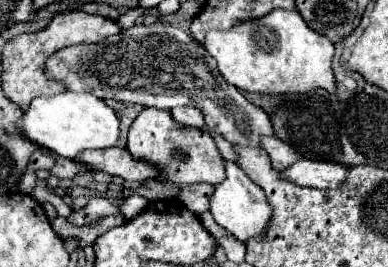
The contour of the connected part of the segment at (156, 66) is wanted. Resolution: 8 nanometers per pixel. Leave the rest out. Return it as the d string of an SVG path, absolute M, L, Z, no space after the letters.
M155 22L151 26L137 24L97 44L77 44L71 48L63 48L47 58L45 76L61 82L65 90L89 92L101 100L115 98L125 104L141 104L147 108L161 108L161 110L171 110L175 106L199 108L205 116L207 128L219 132L227 142L237 142L243 146L259 146L261 136L273 136L273 126L269 116L259 106L251 104L239 88L227 84L221 78L215 60L207 54L207 50L199 42L195 42L187 32L171 24L163 22Z

